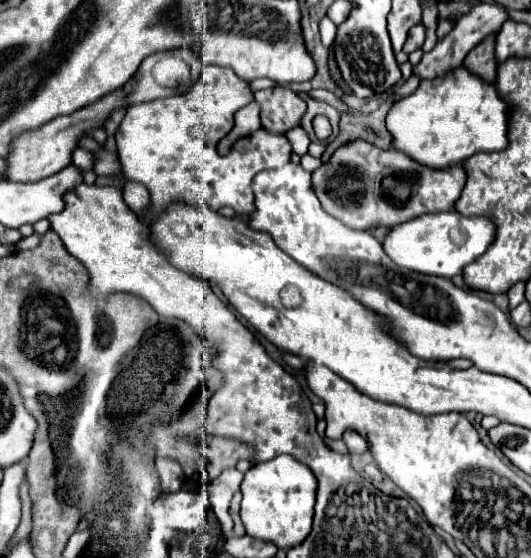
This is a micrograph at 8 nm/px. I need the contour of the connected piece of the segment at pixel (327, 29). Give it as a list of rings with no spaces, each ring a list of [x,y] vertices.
[[[323,17],[323,19],[321,19],[321,23],[319,23],[319,29],[321,29],[323,45],[325,45],[325,47],[329,47],[329,43],[333,43],[333,39],[335,39],[335,31],[337,31],[335,23],[333,23],[329,17]]]

